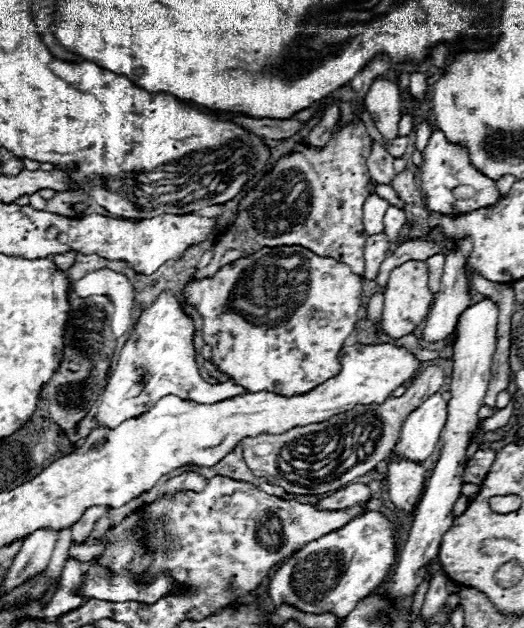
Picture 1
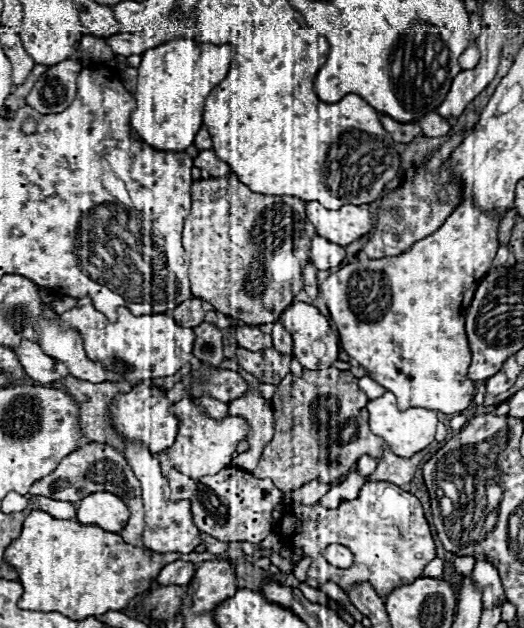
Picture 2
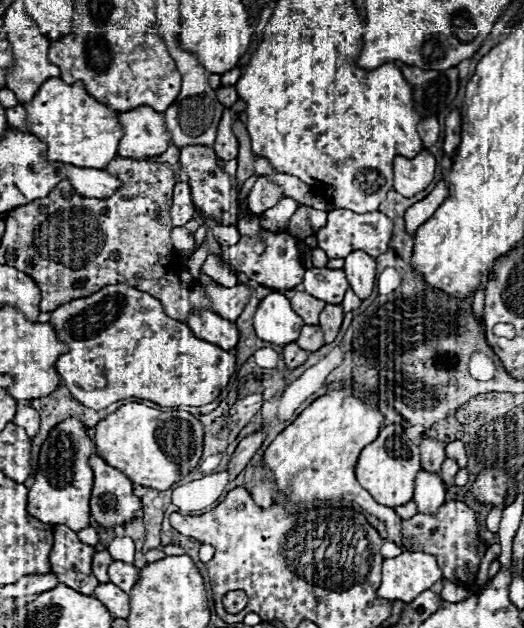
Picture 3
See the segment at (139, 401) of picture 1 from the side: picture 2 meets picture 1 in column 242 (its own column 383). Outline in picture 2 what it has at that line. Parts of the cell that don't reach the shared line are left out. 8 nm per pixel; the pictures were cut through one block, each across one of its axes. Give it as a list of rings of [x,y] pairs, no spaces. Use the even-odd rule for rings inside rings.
[[[364,376],[364,378],[358,378],[358,386],[360,386],[360,390],[370,398],[370,400],[374,400],[374,398],[378,398],[378,396],[382,396],[386,390],[380,386],[380,384],[376,384],[372,378],[368,378],[368,376]]]

